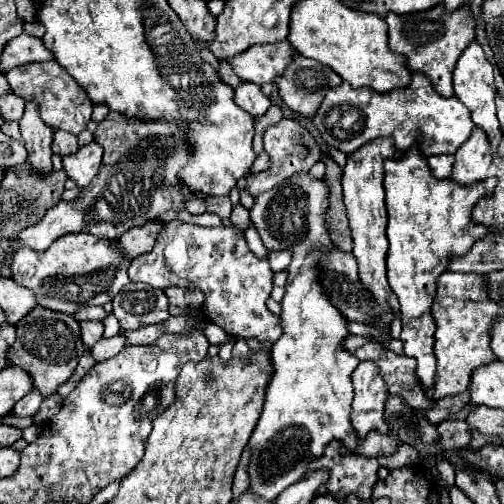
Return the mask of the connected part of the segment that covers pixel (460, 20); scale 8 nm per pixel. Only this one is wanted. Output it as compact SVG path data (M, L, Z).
M437 5L423 13L387 15L385 21L389 25L389 47L407 57L411 71L425 73L443 97L453 97L453 67L459 61L463 49L467 49L477 39L477 25L471 15L471 7L463 5L455 11L445 11L443 5Z

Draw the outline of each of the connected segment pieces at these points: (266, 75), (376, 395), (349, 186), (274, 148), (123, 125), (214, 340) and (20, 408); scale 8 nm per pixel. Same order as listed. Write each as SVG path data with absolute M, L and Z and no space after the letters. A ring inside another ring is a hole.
M289 41L253 45L247 51L239 53L235 59L229 59L229 63L243 81L263 85L275 83L275 79L285 73L293 59L293 53L295 49Z
M369 359L359 363L353 371L353 413L351 421L359 437L365 437L371 429L379 429L381 433L389 433L389 427L383 419L385 399L387 399L387 385L379 375L379 367Z
M379 137L363 147L359 147L355 153L347 157L347 165L343 169L343 195L345 195L345 207L347 217L351 225L353 235L353 255L359 263L359 277L363 279L363 285L373 291L375 299L383 305L387 305L387 297L391 295L387 275L385 275L385 255L387 255L387 213L385 213L385 189L383 189L383 161L393 159L395 155L395 143L391 137Z
M281 119L277 125L267 127L267 131L263 133L263 143L265 143L265 153L269 155L269 169L247 177L247 191L251 195L269 191L271 187L275 187L277 181L285 181L295 173L309 171L321 159L321 147L307 131L301 129L301 125L295 119Z
M111 111L111 113L107 115L107 119L97 125L95 141L105 149L103 167L101 167L99 175L89 183L89 187L83 187L83 189L81 189L81 193L79 193L79 197L77 197L75 201L71 201L71 203L69 203L69 201L57 203L51 211L47 211L47 215L45 215L39 223L35 223L35 225L31 225L31 227L19 231L19 235L15 237L15 243L11 245L11 253L19 251L19 249L23 249L23 247L29 247L29 249L33 249L33 251L45 251L55 239L59 239L59 237L63 237L63 235L69 235L69 233L91 233L91 235L97 235L97 237L115 237L115 239L117 239L117 237L121 237L125 231L129 231L131 227L141 227L141 225L147 223L147 221L155 221L155 217L157 217L159 213L163 213L163 211L169 211L169 209L175 209L175 211L185 209L185 201L187 201L189 197L193 197L189 191L183 191L183 187L179 187L179 181L177 181L179 169L183 167L183 163L187 163L187 143L183 143L183 133L181 133L177 127L171 127L171 123L135 123L135 125L133 125L131 119L123 119L123 115L115 115L115 113Z
M209 322L204 331L210 344L223 344L228 342L232 337L227 334L221 327Z
M33 389L29 395L25 395L25 397L13 407L11 415L15 415L15 417L33 417L33 415L39 411L41 401L43 401L43 397L39 395L39 391Z

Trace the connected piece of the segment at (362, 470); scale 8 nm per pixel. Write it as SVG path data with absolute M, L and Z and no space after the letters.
M331 441L325 449L325 453L317 459L313 459L311 467L307 469L307 473L323 469L329 473L329 479L325 481L327 491L337 497L337 499L345 499L349 493L359 495L361 499L367 501L371 499L371 491L373 485L377 483L377 471L379 467L389 465L389 459L365 459L361 455L341 455L341 441Z

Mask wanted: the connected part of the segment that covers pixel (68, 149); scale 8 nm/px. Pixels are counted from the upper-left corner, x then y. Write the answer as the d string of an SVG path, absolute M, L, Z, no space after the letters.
M55 131L55 139L53 139L53 153L59 157L71 155L79 149L77 145L77 135L67 135L67 131Z

